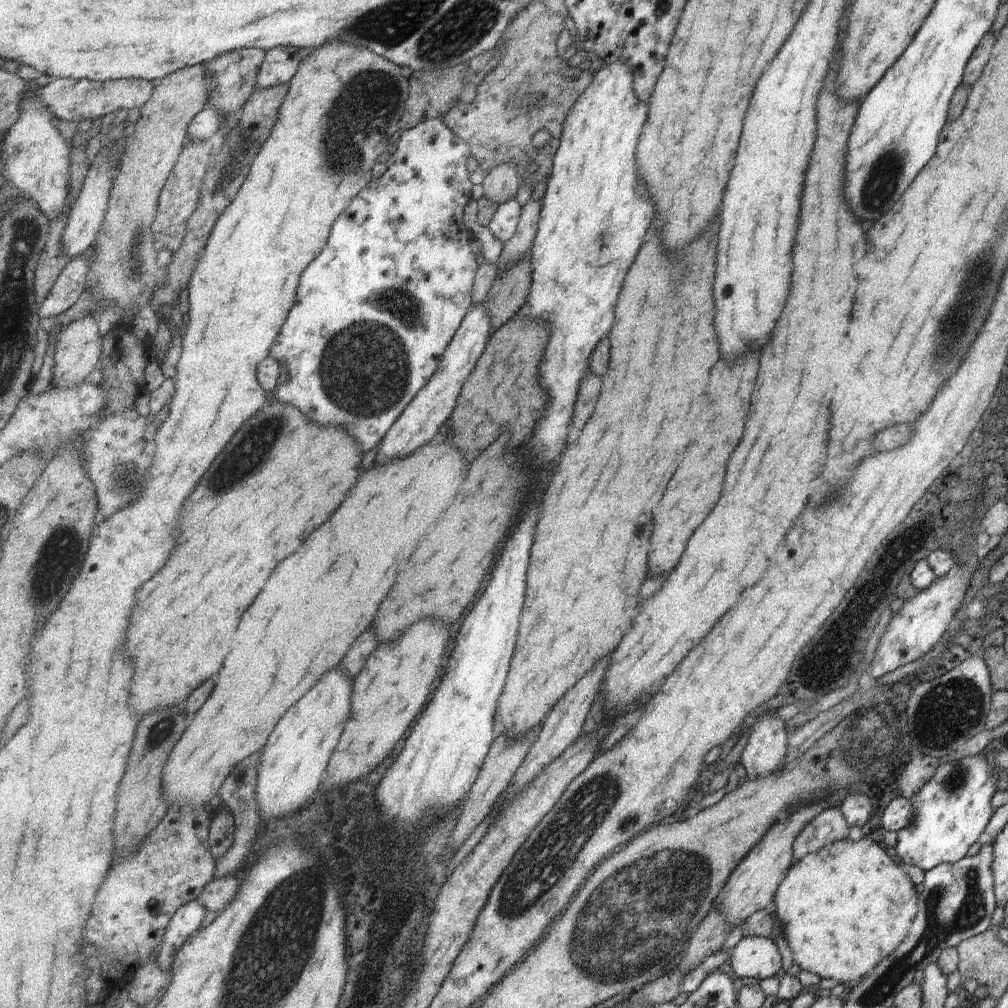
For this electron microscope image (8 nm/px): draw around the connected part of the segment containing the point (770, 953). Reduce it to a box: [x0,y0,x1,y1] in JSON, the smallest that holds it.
[730,936,782,981]

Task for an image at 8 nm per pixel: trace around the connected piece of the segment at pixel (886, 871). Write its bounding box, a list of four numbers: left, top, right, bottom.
[770,837,919,987]

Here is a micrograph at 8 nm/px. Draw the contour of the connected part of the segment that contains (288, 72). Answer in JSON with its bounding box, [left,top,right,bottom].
[257,47,303,89]

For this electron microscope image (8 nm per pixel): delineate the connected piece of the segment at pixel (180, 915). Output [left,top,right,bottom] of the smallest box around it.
[159,901,208,970]

